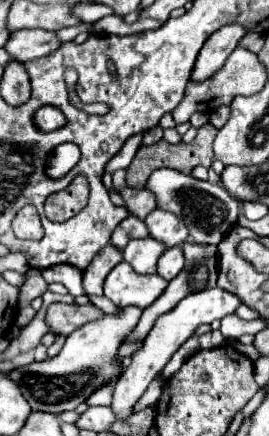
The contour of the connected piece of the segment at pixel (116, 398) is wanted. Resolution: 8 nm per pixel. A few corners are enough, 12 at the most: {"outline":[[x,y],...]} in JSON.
{"outline":[[221,288],[181,300],[123,370],[111,408],[119,420],[177,348],[241,300]]}

